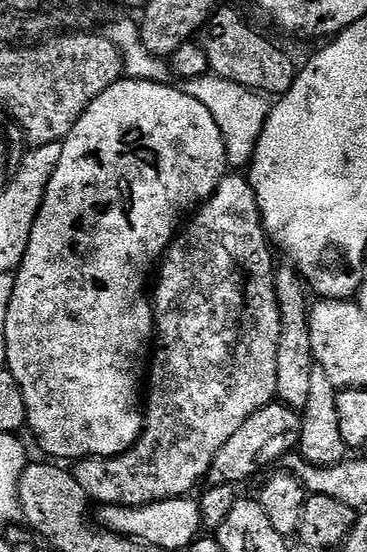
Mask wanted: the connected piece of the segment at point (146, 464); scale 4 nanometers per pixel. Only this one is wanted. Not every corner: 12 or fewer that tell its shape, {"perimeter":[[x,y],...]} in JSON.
{"perimeter":[[226,174],[160,261],[145,427],[72,469],[101,506],[188,497],[274,403],[270,279]]}

